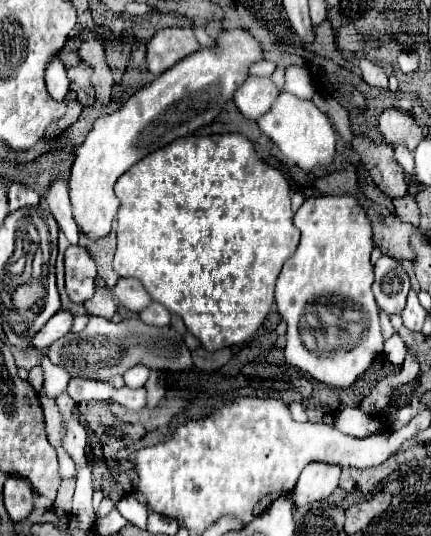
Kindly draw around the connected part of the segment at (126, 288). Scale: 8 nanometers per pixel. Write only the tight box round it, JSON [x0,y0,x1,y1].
[113,279,151,313]

